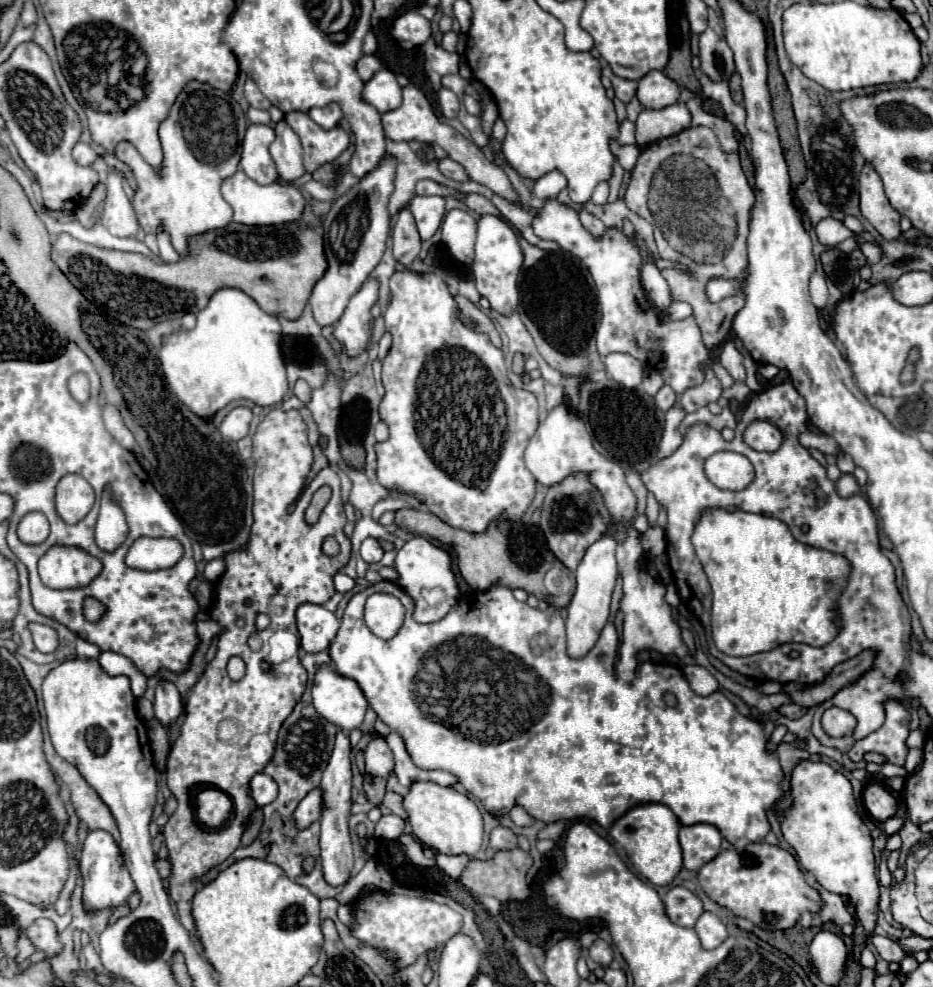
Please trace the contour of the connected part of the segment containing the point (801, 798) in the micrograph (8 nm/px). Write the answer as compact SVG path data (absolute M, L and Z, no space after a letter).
M800 762L792 770L792 798L794 806L784 814L782 834L796 850L800 866L810 870L826 890L846 892L856 906L856 916L862 928L874 932L880 886L874 872L872 838L856 812L848 778L824 762Z

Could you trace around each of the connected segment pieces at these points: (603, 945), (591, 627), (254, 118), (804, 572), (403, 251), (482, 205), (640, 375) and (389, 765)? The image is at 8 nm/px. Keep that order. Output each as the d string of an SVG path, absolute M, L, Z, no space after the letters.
M596 940L596 942L590 946L590 958L592 958L596 964L600 964L602 968L608 968L610 962L614 960L614 950L612 950L612 946L610 946L608 942Z
M604 534L596 540L580 560L576 568L576 592L568 604L566 618L566 636L568 636L568 654L572 658L586 656L596 644L600 630L608 622L610 614L610 596L618 578L618 562L616 562L616 540L610 534Z
M248 108L248 120L252 124L270 124L270 114L266 110L258 110L258 108Z
M708 510L694 530L692 544L708 576L712 592L711 629L714 644L728 656L752 656L784 642L826 646L840 632L838 598L848 584L850 562L834 552L798 542L788 526L772 516Z
M400 210L398 220L392 228L392 242L394 242L394 258L404 264L410 266L418 254L420 254L420 236L416 232L416 222L412 220L410 210Z
M468 194L468 196L466 196L466 206L468 206L470 210L478 212L478 214L496 214L494 204L492 204L488 198L480 196L480 194Z
M614 352L604 358L604 368L612 380L624 388L638 388L644 380L644 364L630 354Z
M374 732L374 740L366 746L366 772L378 778L388 778L394 770L392 750L388 748L386 740Z

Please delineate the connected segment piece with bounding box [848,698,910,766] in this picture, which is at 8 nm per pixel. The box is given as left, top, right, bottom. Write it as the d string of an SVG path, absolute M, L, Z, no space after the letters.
M892 698L884 702L884 710L886 710L884 724L876 732L854 742L854 746L848 750L850 760L860 762L866 752L878 752L888 762L904 766L904 760L908 756L906 738L910 734L910 712L904 708L902 702Z

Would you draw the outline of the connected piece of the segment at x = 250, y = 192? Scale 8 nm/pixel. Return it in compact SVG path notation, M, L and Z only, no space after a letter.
M238 170L234 176L226 178L222 184L222 196L234 210L234 222L248 224L248 226L274 226L274 224L288 224L300 220L304 206L308 200L302 196L302 192L292 184L256 184L252 178L248 178L242 170Z

